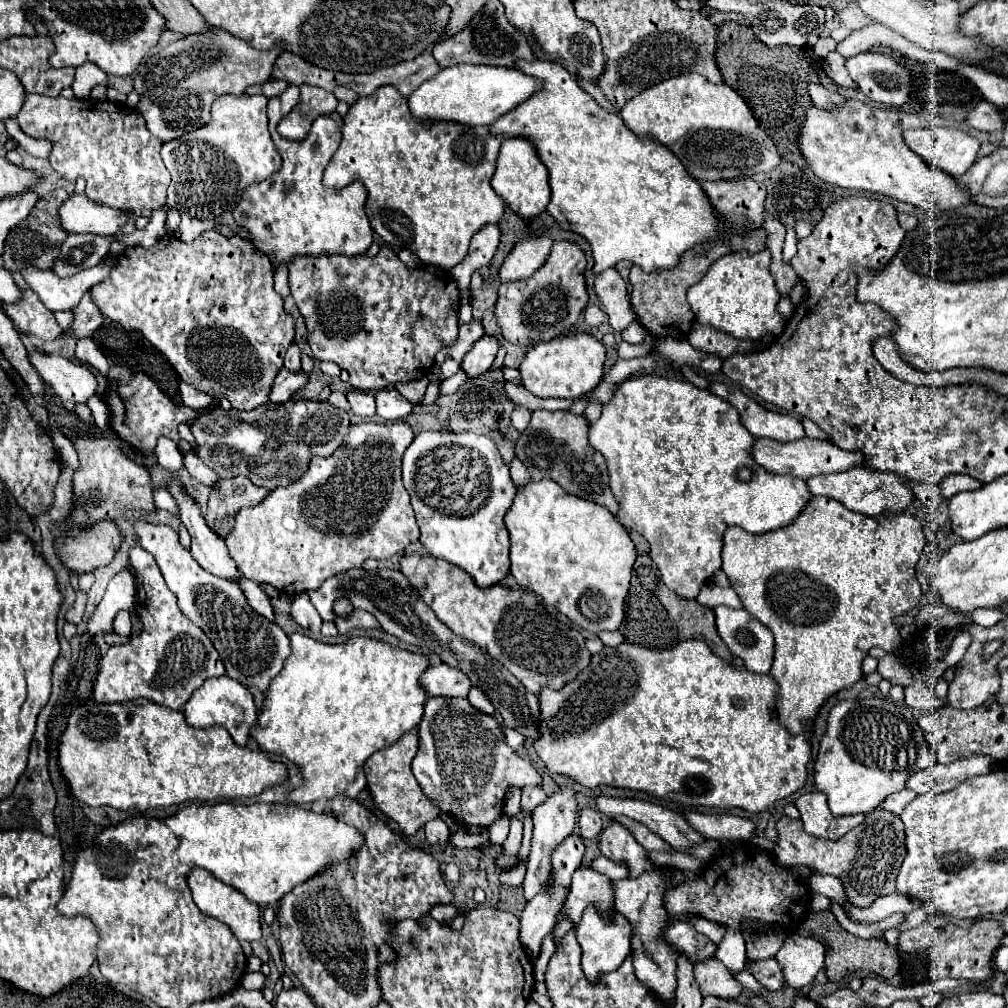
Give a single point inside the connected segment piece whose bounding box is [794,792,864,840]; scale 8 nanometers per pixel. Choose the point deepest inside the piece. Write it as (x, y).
(814, 812)

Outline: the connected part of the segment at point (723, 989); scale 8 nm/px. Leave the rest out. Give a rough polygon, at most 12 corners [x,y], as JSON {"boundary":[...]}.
{"boundary":[[716,958],[694,968],[702,998],[738,1000],[742,986]]}

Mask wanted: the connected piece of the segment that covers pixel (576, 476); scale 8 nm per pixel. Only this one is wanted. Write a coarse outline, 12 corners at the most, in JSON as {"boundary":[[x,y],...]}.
{"boundary":[[532,412],[516,456],[532,480],[618,512],[588,422]]}

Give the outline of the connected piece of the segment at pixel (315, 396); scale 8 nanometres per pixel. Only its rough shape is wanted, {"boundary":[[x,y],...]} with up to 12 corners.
{"boundary":[[308,380],[292,398],[328,400],[330,386]]}

